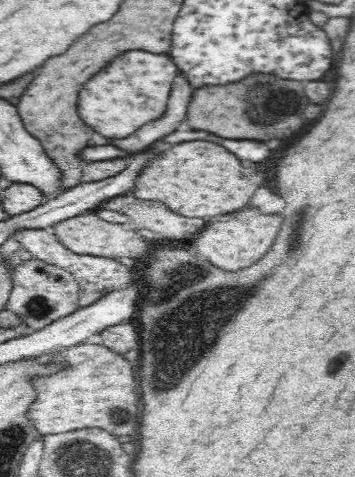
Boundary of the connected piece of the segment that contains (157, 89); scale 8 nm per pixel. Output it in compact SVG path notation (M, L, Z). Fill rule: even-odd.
M130 52L126 58L124 54L114 62L112 74L88 84L90 92L82 92L78 112L82 120L102 136L126 138L132 132L136 132L140 126L164 116L172 84L156 84L156 82L170 82L174 74L176 74L176 68L168 64L164 56L156 56L148 52ZM110 86L114 86L114 90L118 86L118 92L102 92L102 90L112 90Z

